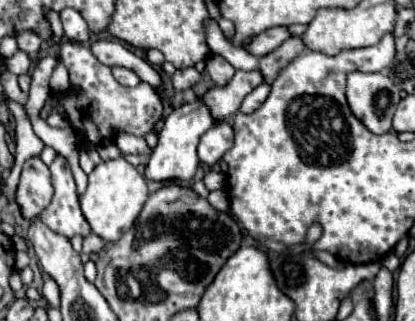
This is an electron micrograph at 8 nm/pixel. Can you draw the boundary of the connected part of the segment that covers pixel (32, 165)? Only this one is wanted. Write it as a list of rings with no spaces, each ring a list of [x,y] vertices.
[[[39,156],[27,158],[17,188],[17,204],[21,216],[29,222],[39,218],[39,214],[47,208],[51,198],[53,198],[53,186],[49,168],[41,162]]]

